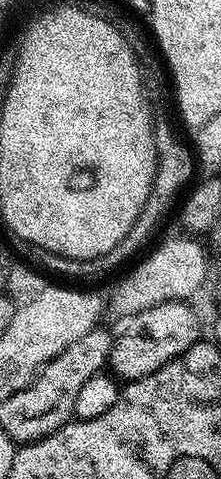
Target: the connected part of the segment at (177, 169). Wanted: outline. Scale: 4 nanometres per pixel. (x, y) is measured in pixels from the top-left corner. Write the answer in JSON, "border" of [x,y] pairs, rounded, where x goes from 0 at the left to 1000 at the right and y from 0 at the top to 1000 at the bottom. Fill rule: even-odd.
{"border":[[[724,253],[724,319],[706,326],[706,363],[697,365],[688,397],[643,432],[643,441],[624,449],[624,457],[606,457],[606,466],[570,493],[534,499],[534,507],[516,507],[516,516],[498,516],[498,524],[480,524],[480,532],[443,532],[421,545],[339,545],[312,537],[262,532],[244,524],[208,524],[167,511],[113,509],[86,514],[95,532],[113,537],[95,539],[113,547],[176,557],[204,572],[213,572],[208,568],[276,570],[290,578],[330,578],[344,585],[330,589],[344,591],[398,591],[380,587],[416,587],[430,578],[471,578],[484,570],[507,570],[520,562],[552,559],[593,537],[606,537],[602,541],[629,539],[638,534],[633,518],[683,499],[688,484],[706,478],[706,468],[774,441],[778,426],[796,420],[796,409],[814,401],[824,401],[819,405],[837,401],[833,384],[869,370],[869,336],[878,340],[873,313],[851,313],[792,286],[778,253],[765,253],[751,261],[742,261],[742,255],[751,253]],[[172,553],[186,553],[186,557]]]}

